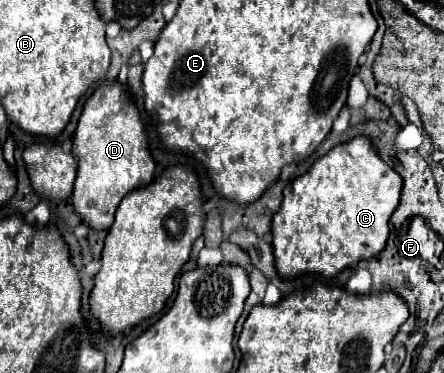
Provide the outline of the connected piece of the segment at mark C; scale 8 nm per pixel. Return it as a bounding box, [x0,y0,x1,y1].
[273,138,401,278]

